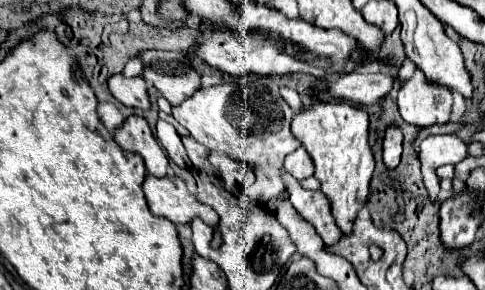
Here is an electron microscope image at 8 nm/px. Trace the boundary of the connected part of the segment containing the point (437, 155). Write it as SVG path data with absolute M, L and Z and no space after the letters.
M430 135L422 141L422 173L424 173L424 183L428 191L432 193L432 199L438 197L440 185L434 169L438 165L446 163L460 163L468 155L468 147L462 139L456 135Z

